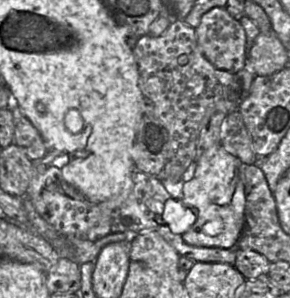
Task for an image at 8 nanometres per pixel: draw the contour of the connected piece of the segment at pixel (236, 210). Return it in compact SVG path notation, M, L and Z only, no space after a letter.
M222 144L207 149L198 157L193 177L185 181L182 186L182 201L195 212L195 222L181 235L186 243L194 246L220 247L226 249L237 247L237 243L241 237L245 225L246 196L244 185L244 165L249 164L242 163L238 157L228 152Z

